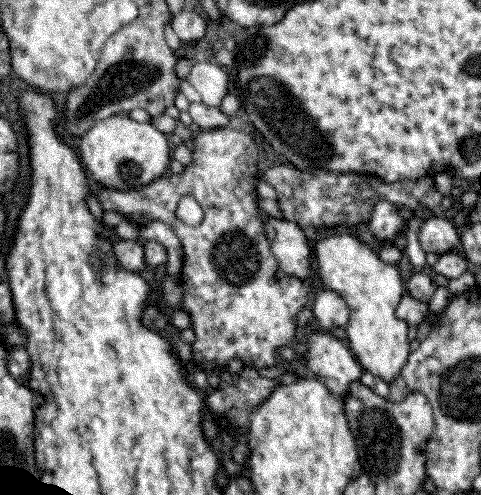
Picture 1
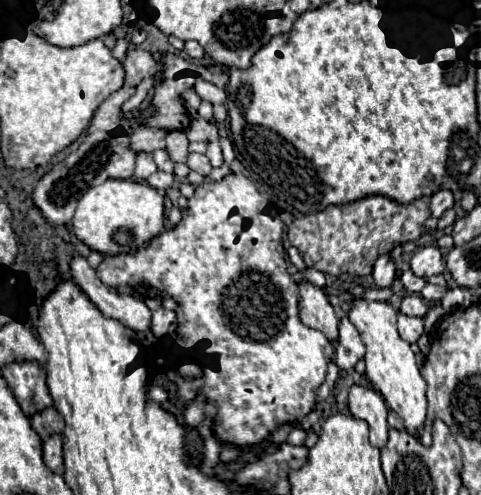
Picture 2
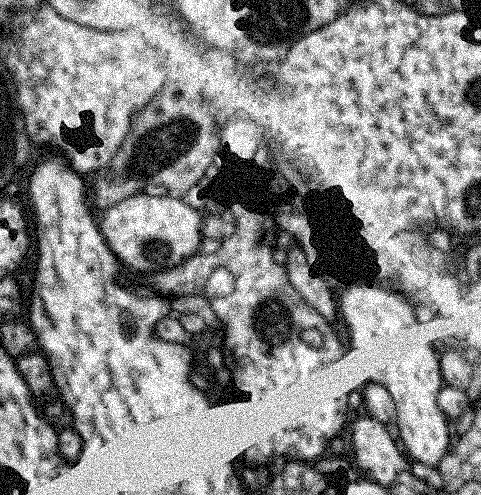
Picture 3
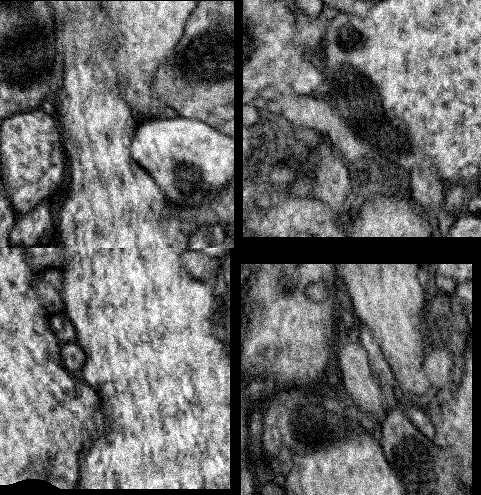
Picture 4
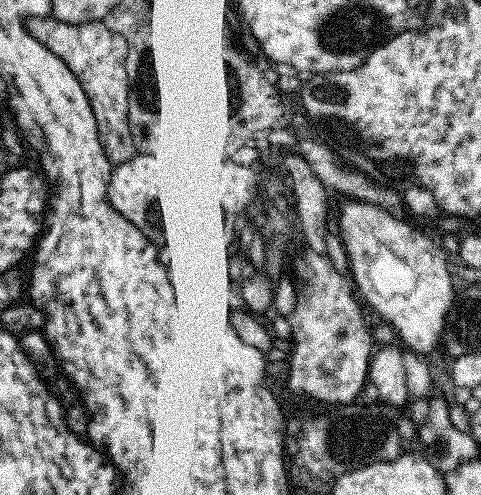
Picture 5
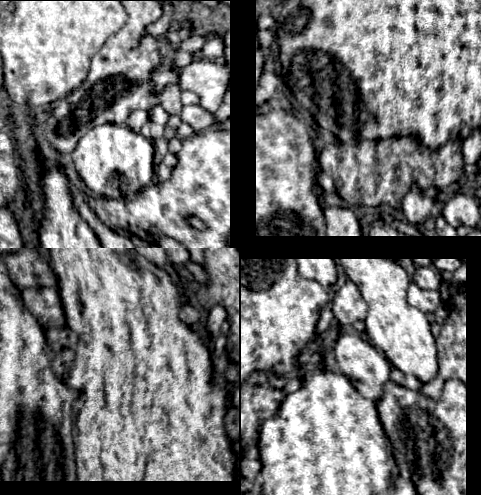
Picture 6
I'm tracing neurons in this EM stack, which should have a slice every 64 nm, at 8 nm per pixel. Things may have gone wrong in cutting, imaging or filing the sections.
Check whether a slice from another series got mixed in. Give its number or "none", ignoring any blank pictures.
none

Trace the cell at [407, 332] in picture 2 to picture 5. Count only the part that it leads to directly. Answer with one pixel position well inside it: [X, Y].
[470, 371]

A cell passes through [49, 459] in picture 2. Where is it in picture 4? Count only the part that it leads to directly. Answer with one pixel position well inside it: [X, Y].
[73, 355]

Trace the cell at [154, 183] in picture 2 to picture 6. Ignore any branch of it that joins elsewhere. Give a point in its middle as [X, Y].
[151, 131]

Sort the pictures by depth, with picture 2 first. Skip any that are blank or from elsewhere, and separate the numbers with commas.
2, 6, 1, 3, 4, 5

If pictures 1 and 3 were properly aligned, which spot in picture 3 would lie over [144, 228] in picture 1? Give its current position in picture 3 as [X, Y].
[175, 305]

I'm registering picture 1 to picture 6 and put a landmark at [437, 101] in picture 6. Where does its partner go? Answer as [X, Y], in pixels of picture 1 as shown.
[402, 141]

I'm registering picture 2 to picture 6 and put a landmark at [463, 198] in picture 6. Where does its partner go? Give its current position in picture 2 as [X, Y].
[429, 248]

